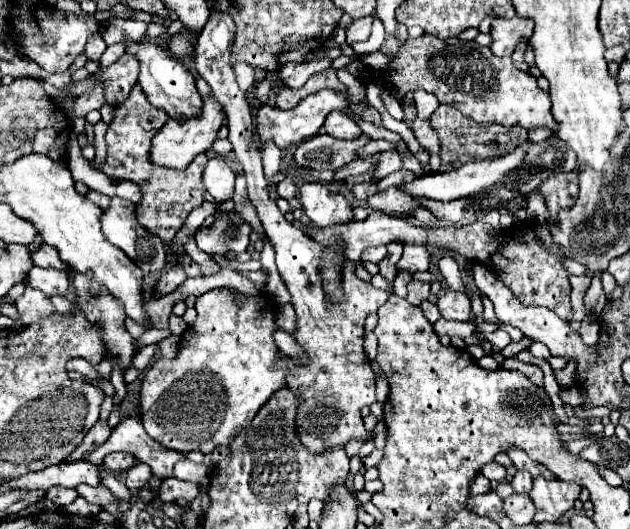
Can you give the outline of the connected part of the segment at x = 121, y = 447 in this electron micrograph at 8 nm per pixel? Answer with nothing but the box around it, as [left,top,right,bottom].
[85,417,185,479]

